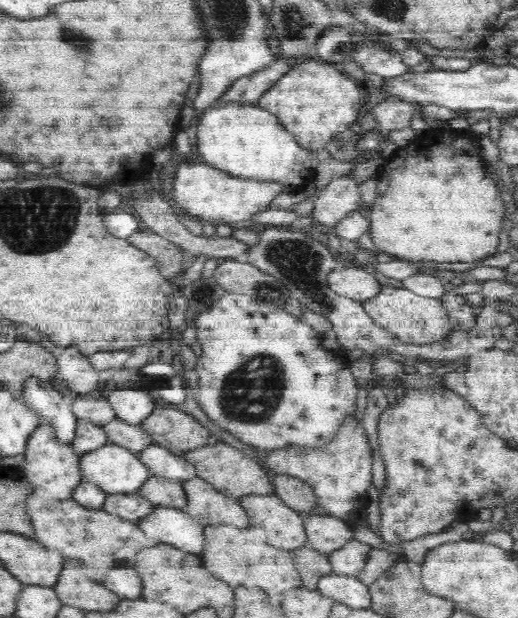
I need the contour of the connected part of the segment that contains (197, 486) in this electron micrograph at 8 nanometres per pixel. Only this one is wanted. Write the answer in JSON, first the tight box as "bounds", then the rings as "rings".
{"bounds":[182,476,250,529],"rings":[[[196,476],[183,481],[182,486],[187,498],[184,512],[203,527],[210,524],[228,524],[239,529],[250,526],[250,517],[239,501],[220,494],[207,480]]]}

